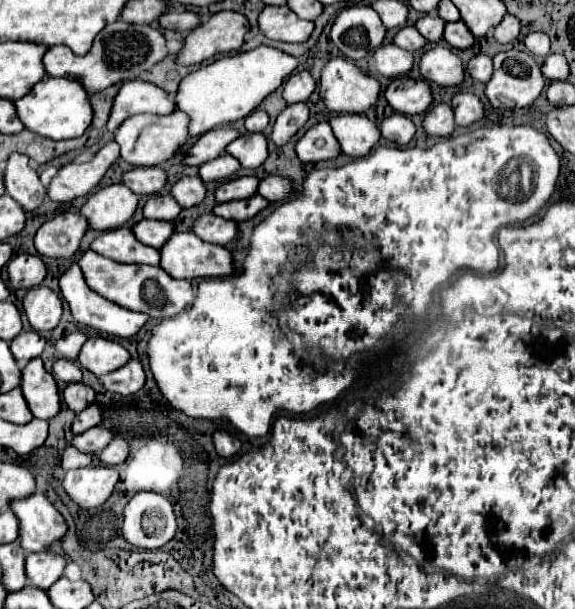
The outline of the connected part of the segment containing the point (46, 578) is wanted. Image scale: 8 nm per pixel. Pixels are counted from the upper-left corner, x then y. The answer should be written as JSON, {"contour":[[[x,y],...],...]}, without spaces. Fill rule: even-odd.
{"contour":[[[31,552],[25,562],[29,584],[41,590],[49,590],[65,570],[65,556],[55,552]]]}

